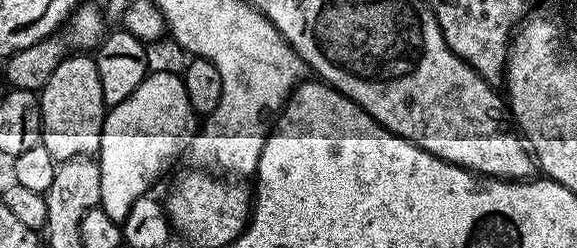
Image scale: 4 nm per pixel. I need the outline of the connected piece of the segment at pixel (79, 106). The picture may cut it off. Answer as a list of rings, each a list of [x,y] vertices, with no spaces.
[[[72,52],[61,58],[38,97],[42,144],[54,161],[59,164],[71,158],[83,158],[97,153],[106,107],[95,57],[84,52]]]

